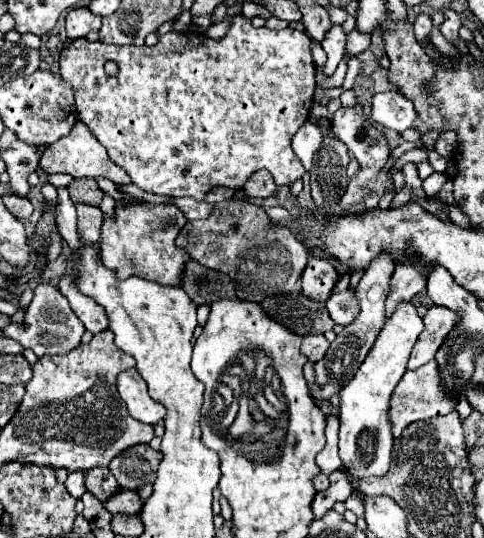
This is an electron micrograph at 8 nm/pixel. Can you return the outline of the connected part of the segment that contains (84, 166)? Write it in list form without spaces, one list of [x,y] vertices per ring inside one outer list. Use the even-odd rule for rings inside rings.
[[[80,121],[74,125],[74,129],[62,137],[62,141],[56,141],[54,145],[48,145],[46,151],[42,153],[40,159],[40,169],[44,173],[68,173],[72,177],[90,177],[90,179],[98,179],[98,177],[106,177],[110,181],[114,181],[116,185],[130,185],[130,177],[126,177],[122,173],[122,169],[118,169],[108,157],[106,157],[106,149],[102,149],[102,145],[96,141],[96,137],[90,133],[90,129],[86,129],[86,125],[82,125]]]

